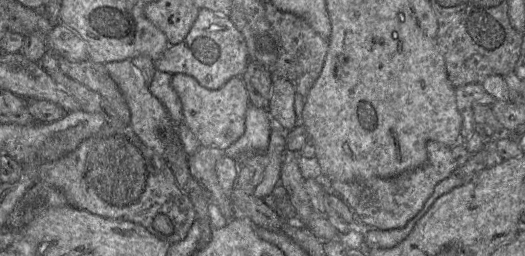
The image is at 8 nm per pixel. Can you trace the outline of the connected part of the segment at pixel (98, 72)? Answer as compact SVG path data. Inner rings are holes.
M57 55L57 59L60 71L99 93L113 108L123 125L130 125L130 109L118 85L106 70L105 64L95 63L90 59L82 62L70 62L59 55Z

